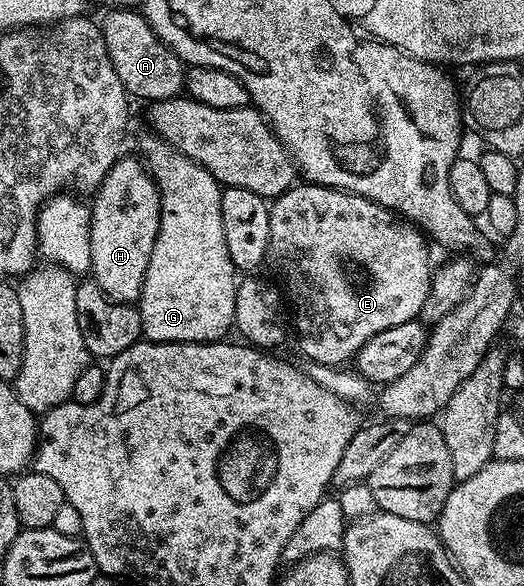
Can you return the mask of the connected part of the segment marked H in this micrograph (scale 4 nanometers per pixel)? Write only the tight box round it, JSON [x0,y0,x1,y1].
[90,156,162,303]

